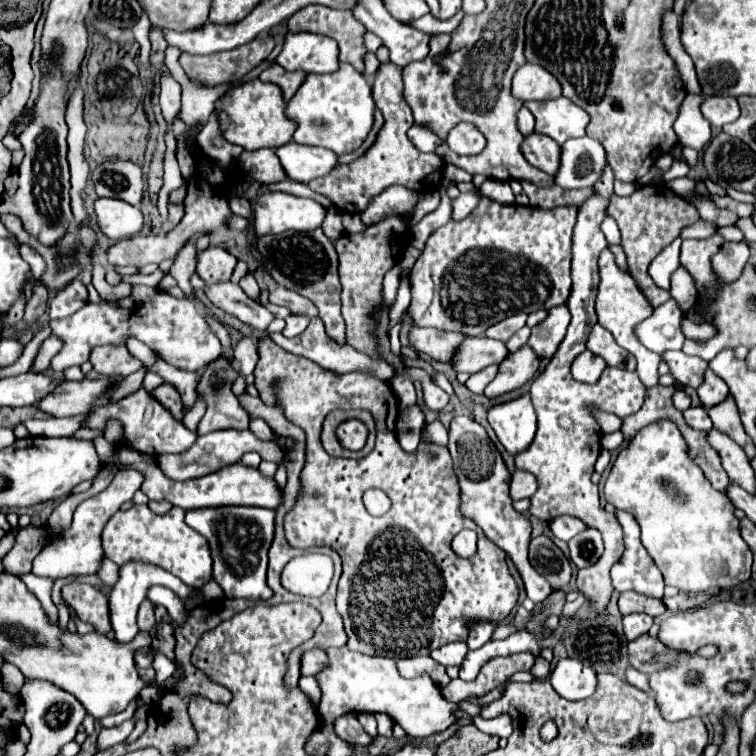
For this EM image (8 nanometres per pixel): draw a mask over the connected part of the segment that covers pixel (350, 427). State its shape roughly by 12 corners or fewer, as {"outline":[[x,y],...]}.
{"outline":[[346,420],[338,438],[348,450],[366,444],[368,430],[360,420]]}

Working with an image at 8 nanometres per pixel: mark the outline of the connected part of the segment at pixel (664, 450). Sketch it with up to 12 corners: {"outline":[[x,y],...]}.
{"outline":[[676,422],[618,454],[606,502],[630,512],[668,586],[750,580],[724,492]]}

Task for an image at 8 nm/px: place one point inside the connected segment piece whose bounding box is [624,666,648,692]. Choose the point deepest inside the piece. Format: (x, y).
(633, 676)

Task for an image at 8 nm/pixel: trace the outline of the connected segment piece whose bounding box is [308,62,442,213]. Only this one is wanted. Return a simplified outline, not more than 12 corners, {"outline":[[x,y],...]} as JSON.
{"outline":[[380,64],[372,90],[386,118],[358,160],[308,182],[342,212],[392,184],[422,192],[442,160],[406,136],[402,66]]}

